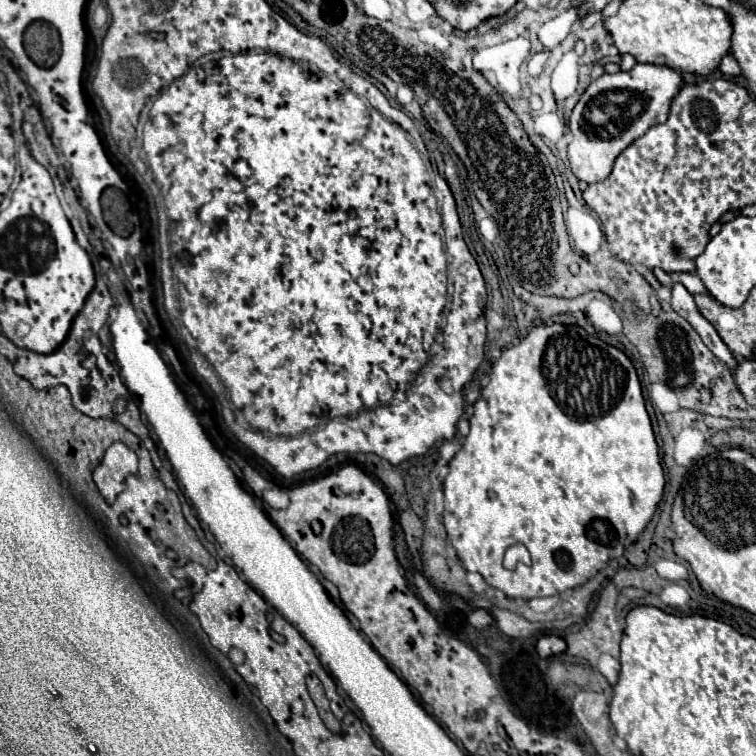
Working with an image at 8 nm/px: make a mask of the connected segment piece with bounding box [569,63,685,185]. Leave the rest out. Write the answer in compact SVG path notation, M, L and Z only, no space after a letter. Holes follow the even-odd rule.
M635 63L635 67L627 73L619 71L615 75L601 75L595 79L585 89L569 117L569 129L573 135L569 143L569 163L575 177L587 181L589 185L607 179L615 157L627 145L641 137L649 127L667 121L671 101L683 85L683 75L677 69L649 63ZM601 131L607 131L609 137L603 137Z

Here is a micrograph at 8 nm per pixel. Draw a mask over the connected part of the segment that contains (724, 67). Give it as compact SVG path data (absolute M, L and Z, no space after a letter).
M729 53L721 59L719 69L721 69L725 75L729 75L729 77L735 77L735 75L739 75L739 73L741 73L741 69L739 69L737 61L735 61L735 59L733 59L733 55L729 55Z

